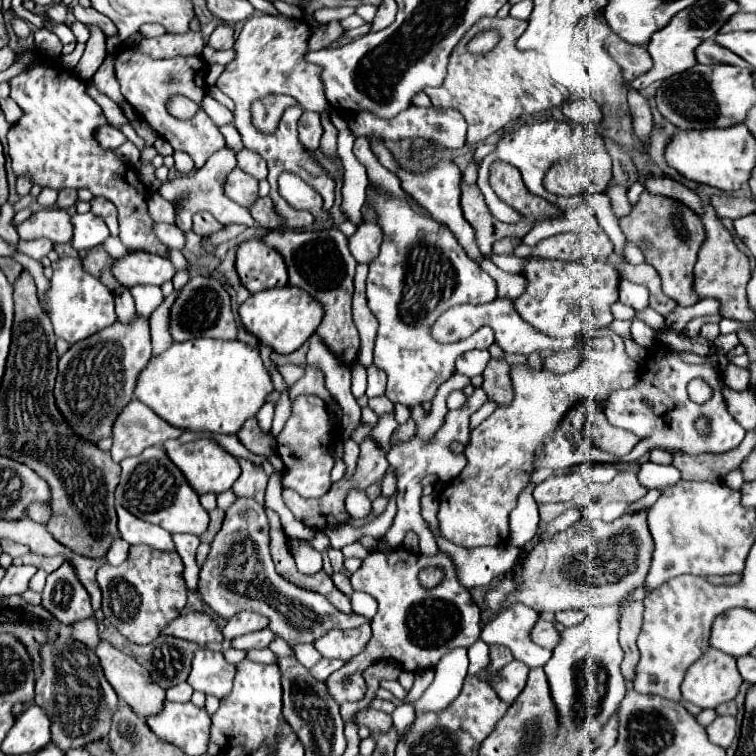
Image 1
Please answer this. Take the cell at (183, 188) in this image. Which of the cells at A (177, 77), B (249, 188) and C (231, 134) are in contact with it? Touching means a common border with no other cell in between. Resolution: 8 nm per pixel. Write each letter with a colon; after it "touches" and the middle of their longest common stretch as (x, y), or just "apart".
A: touches (209, 156)
B: touches (227, 196)
C: touches (231, 147)

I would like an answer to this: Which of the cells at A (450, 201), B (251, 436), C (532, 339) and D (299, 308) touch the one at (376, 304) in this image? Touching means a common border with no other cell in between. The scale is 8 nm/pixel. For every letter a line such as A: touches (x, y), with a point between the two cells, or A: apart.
A: touches (454, 236)
B: apart
C: touches (467, 336)
D: apart

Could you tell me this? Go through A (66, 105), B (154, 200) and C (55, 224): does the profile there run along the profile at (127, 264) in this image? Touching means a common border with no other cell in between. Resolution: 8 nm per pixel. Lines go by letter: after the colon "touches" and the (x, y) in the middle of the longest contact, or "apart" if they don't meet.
A: touches (150, 252)
B: apart
C: apart

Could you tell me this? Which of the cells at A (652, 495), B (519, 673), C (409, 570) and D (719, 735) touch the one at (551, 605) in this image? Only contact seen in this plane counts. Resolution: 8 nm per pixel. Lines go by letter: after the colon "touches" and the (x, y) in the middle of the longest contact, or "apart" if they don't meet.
A: touches (635, 512)
B: apart
C: touches (475, 601)
D: apart

